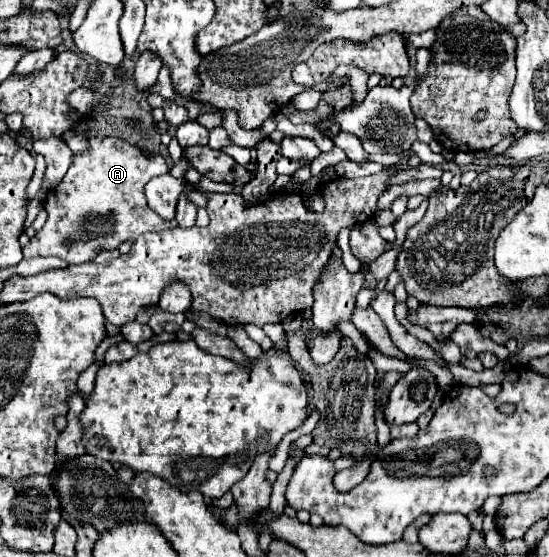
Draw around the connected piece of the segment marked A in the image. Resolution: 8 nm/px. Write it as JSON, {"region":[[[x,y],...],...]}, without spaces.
{"region":[[[92,135],[88,143],[90,151],[74,155],[74,163],[64,179],[48,193],[48,221],[24,247],[24,259],[56,255],[72,265],[86,263],[104,249],[116,249],[124,241],[134,241],[140,233],[176,227],[176,221],[164,221],[150,211],[144,195],[144,185],[150,179],[168,173],[168,165],[160,153],[144,151],[118,137]]]}

